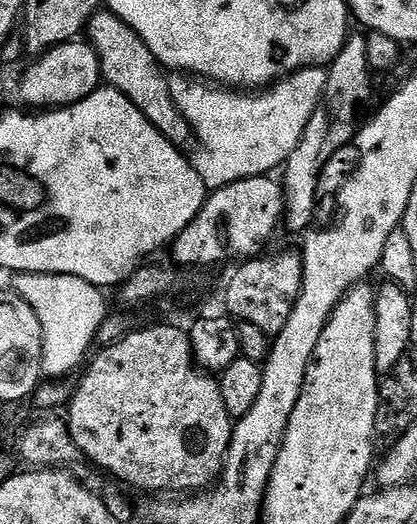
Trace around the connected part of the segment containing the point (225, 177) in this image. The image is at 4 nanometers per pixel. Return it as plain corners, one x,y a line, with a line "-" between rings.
320,66
297,70
269,88
254,93
239,92
234,88
211,88
205,81
194,76
171,77
172,100
180,116
186,121
193,141
195,138
202,149
192,154
192,161
200,180
204,180
207,191
213,192
240,180
270,176
275,173
274,169
277,171
285,167
288,156
292,156
292,152
296,152
296,144
300,144
300,136
304,136
304,128
308,128
308,120
312,120
316,108
322,104
322,91
325,88
326,70

